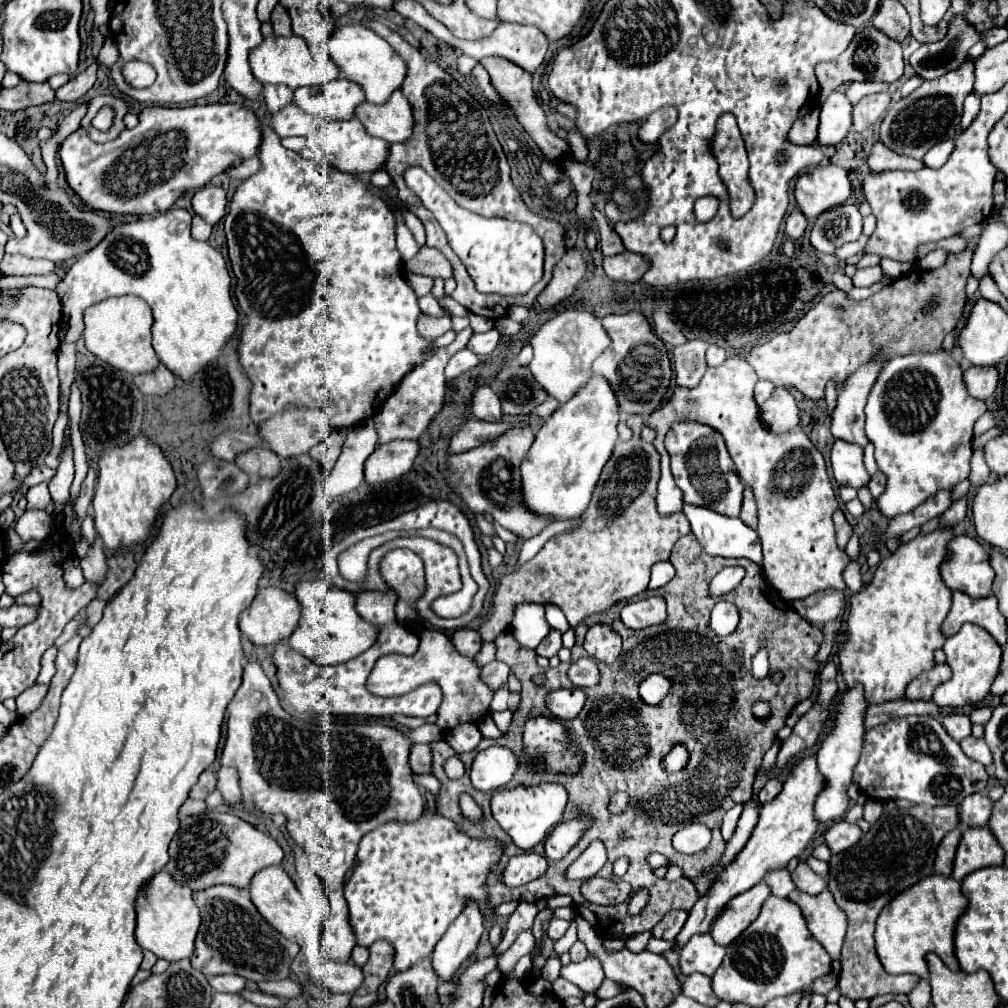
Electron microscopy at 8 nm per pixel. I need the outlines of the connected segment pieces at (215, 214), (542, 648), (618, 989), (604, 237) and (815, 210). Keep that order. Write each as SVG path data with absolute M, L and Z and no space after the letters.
M205 186L193 196L193 212L205 218L205 222L211 222L211 226L215 226L225 216L225 208L227 194L219 186Z
M551 628L549 634L543 638L543 644L539 644L535 652L545 656L545 658L551 658L551 656L555 656L559 652L559 648L561 648L561 632Z
M605 980L605 982L601 984L601 988L599 988L597 992L593 992L593 996L595 996L597 1000L607 1000L607 998L611 998L611 996L621 994L625 988L627 988L627 986L619 984L619 982L615 982L615 980Z
M599 222L599 248L601 248L603 256L621 254L625 250L621 238L617 236L617 232L607 222Z
M815 166L811 172L801 174L795 182L795 200L799 210L815 220L821 212L843 204L851 194L847 170L841 166Z

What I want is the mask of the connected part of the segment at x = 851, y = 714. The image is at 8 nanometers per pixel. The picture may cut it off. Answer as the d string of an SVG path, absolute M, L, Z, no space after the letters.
M853 686L853 690L847 690L843 700L839 702L837 710L839 710L837 722L817 752L817 766L821 770L821 776L825 778L825 786L821 790L821 796L817 796L817 802L815 802L817 824L831 824L831 822L843 818L847 808L849 808L851 800L847 796L847 788L851 784L853 768L855 768L859 754L861 754L861 744L863 744L863 734L865 734L863 716L867 710L867 702L863 698L863 688Z

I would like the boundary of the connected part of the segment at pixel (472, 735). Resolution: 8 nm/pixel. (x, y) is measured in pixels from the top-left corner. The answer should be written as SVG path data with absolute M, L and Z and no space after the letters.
M461 724L461 726L455 726L453 730L449 730L445 734L445 742L457 752L467 752L467 750L473 750L481 740L481 732L475 724Z

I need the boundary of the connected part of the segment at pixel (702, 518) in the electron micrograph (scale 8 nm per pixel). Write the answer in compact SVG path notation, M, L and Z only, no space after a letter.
M683 506L683 514L691 522L691 530L697 536L699 544L709 556L721 556L721 558L747 558L761 566L763 554L761 554L761 542L755 530L751 530L747 524L743 524L739 518L729 518L723 514L717 514L713 510L701 508L701 506Z

